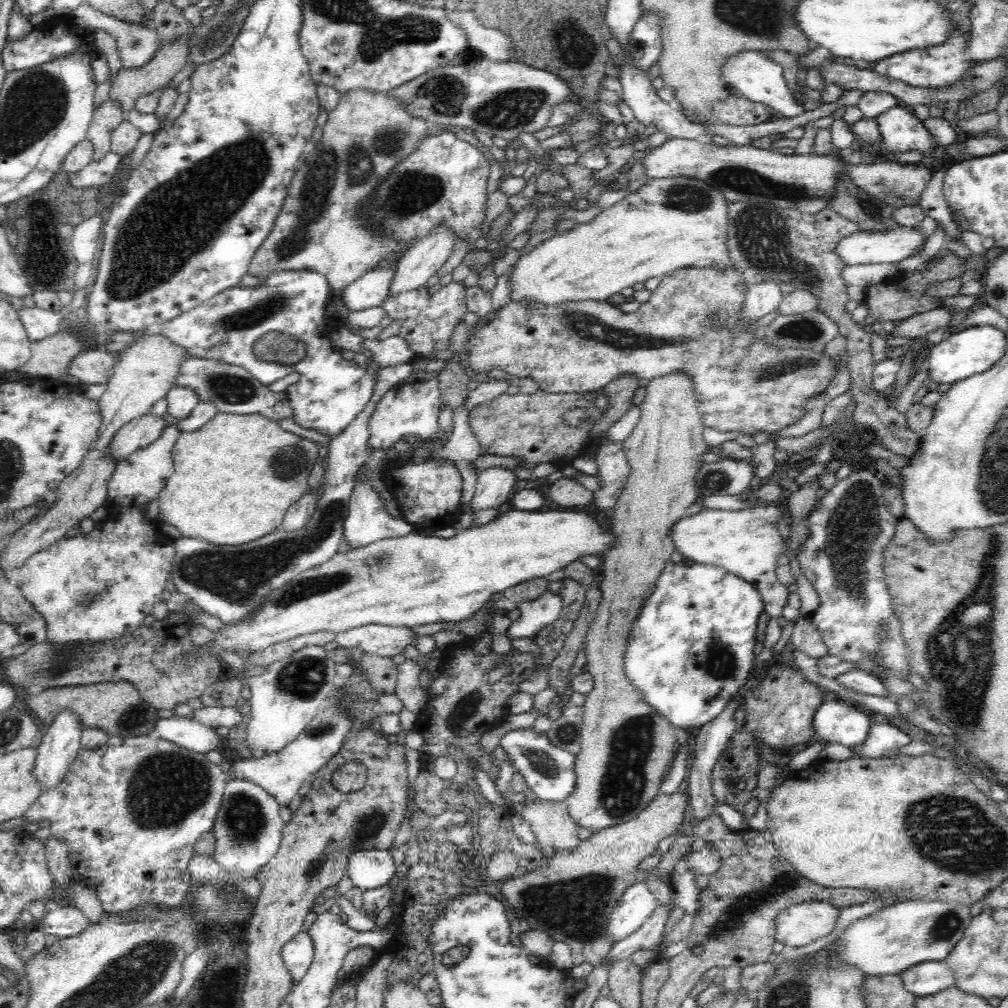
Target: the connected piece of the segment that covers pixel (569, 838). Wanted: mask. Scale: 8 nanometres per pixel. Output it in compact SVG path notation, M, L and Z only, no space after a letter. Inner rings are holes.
M525 798L521 815L530 825L538 844L551 846L555 850L572 850L581 842L576 833L578 826L558 801L538 798L530 801Z

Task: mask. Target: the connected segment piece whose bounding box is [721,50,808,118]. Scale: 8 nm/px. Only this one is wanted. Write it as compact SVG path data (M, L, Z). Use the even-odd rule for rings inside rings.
M747 50L739 52L725 60L721 68L722 80L740 90L741 94L754 103L768 105L771 110L782 118L798 118L805 113L804 105L794 101L790 95L787 81L783 77L780 65L774 63L770 57L764 56L760 51Z

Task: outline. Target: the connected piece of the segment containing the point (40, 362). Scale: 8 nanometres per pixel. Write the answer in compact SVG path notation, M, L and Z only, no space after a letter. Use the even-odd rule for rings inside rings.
M57 333L31 342L30 359L17 369L36 378L59 379L65 375L70 362L82 352L82 344L68 334Z

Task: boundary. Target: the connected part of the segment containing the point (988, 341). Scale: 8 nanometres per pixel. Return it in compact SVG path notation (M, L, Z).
M972 326L966 327L952 335L947 334L946 339L935 344L929 350L928 356L928 376L932 383L956 384L960 380L965 380L989 370L1005 352L1005 333L992 326Z

